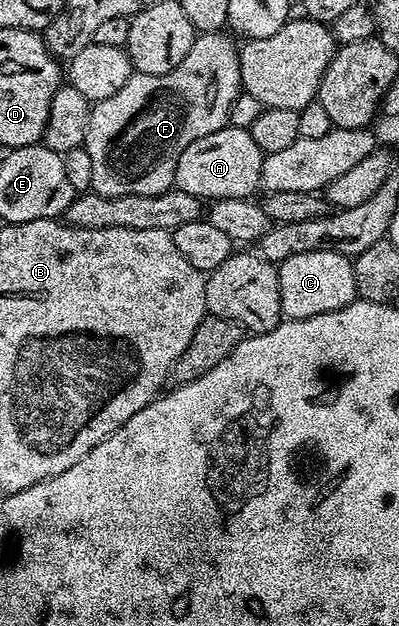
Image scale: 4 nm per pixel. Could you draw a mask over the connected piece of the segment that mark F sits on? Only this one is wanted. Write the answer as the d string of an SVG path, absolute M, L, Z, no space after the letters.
M223 31L199 33L193 47L189 47L189 55L185 55L173 71L165 75L132 72L129 83L125 83L121 91L92 104L85 147L89 151L89 159L93 159L91 189L94 192L106 197L161 195L175 184L177 159L181 159L181 151L185 151L189 143L205 135L213 135L213 131L228 124L230 109L241 92L243 76L239 66L239 49L225 34Z

